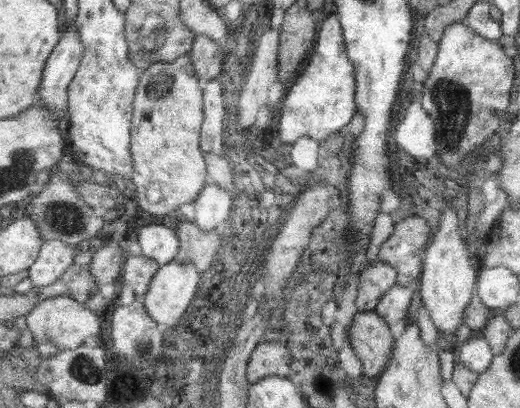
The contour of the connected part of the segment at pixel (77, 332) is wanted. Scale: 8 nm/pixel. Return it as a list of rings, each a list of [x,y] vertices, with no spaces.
[[[56,296],[47,298],[32,307],[26,315],[26,324],[32,332],[35,344],[50,341],[60,350],[75,350],[83,344],[86,338],[100,333],[101,317],[100,311],[88,309],[85,303],[69,296]]]

